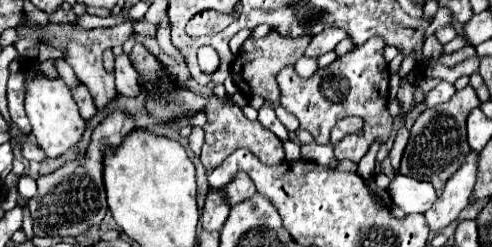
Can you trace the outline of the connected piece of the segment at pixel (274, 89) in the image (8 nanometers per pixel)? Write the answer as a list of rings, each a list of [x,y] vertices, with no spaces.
[[[269,32],[265,38],[259,40],[245,40],[245,44],[241,46],[241,56],[237,56],[231,76],[235,80],[235,84],[239,86],[239,90],[245,96],[261,96],[265,102],[277,106],[281,92],[279,92],[279,84],[277,84],[277,74],[285,68],[285,66],[293,66],[301,56],[303,56],[303,48],[307,48],[311,38],[307,36],[299,36],[299,38],[285,38],[279,36],[277,32]]]

